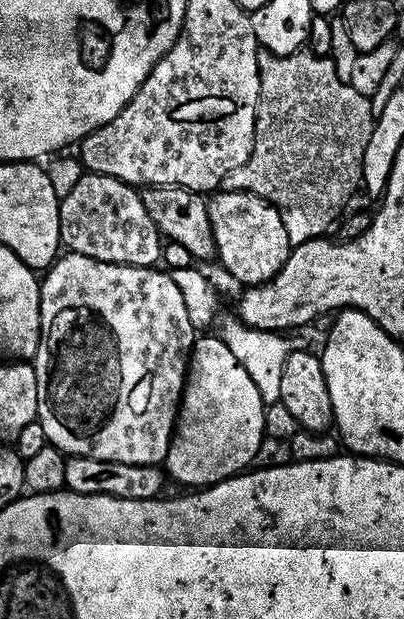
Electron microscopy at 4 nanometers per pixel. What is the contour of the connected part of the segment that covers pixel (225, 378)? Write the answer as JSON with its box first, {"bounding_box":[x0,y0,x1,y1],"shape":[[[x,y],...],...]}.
{"bounding_box":[165,336,267,491],"shape":[[[200,336],[191,350],[183,404],[179,406],[175,438],[165,462],[168,478],[174,484],[176,481],[179,485],[188,485],[188,490],[202,491],[248,472],[267,436],[266,414],[261,391],[249,379],[249,371],[237,363],[237,355],[229,351],[219,336]]]}

